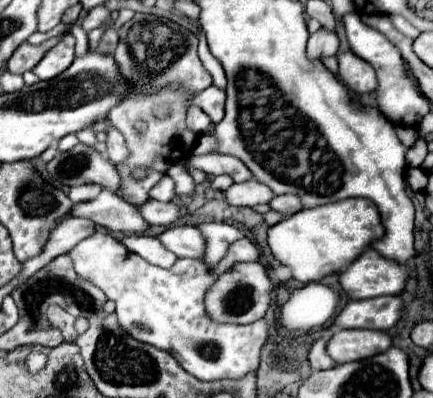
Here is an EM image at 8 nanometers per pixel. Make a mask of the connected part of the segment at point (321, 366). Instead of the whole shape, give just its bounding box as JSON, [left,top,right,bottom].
[309,338,335,370]

